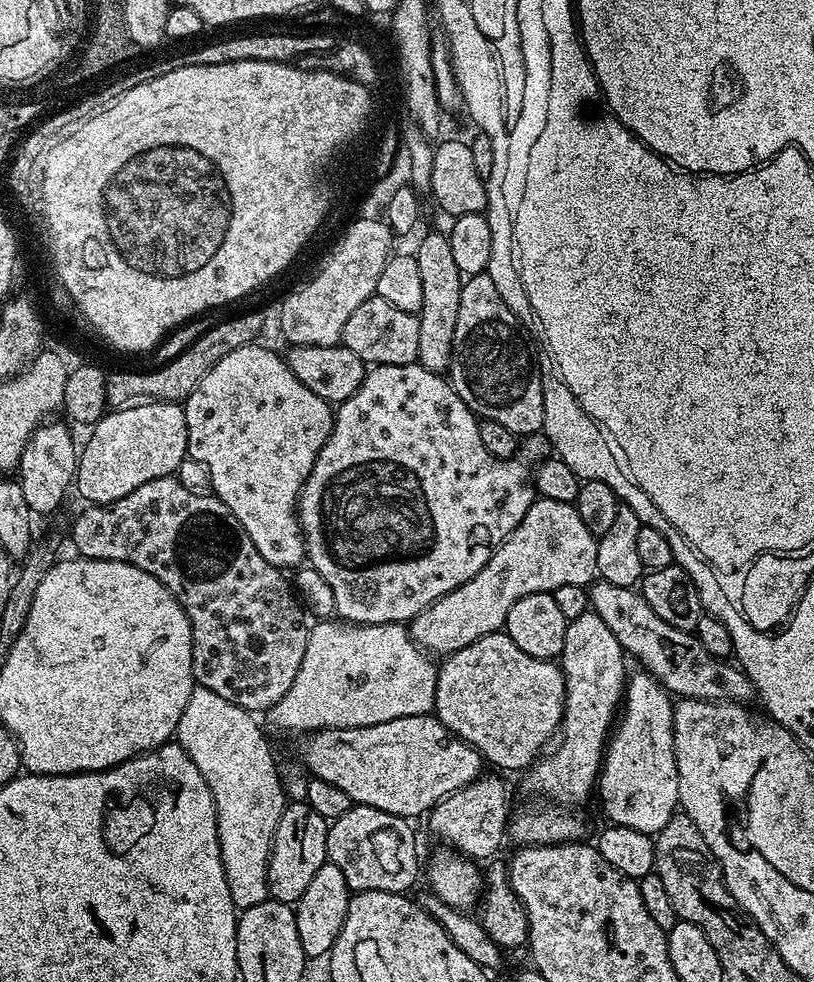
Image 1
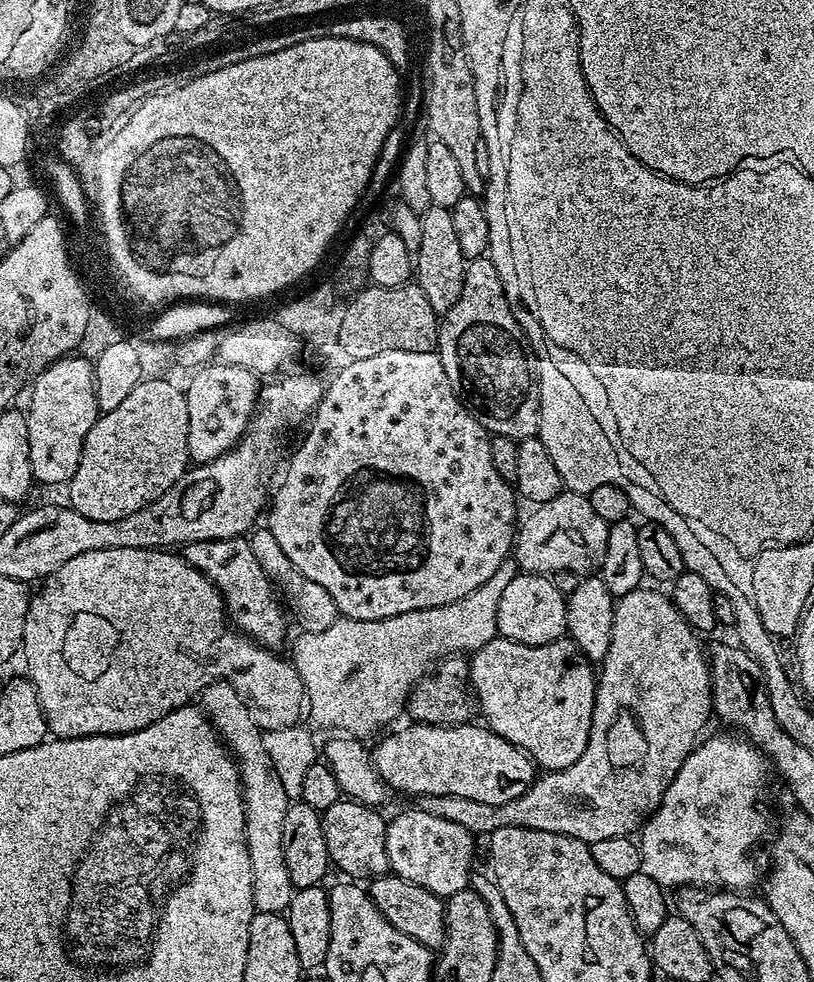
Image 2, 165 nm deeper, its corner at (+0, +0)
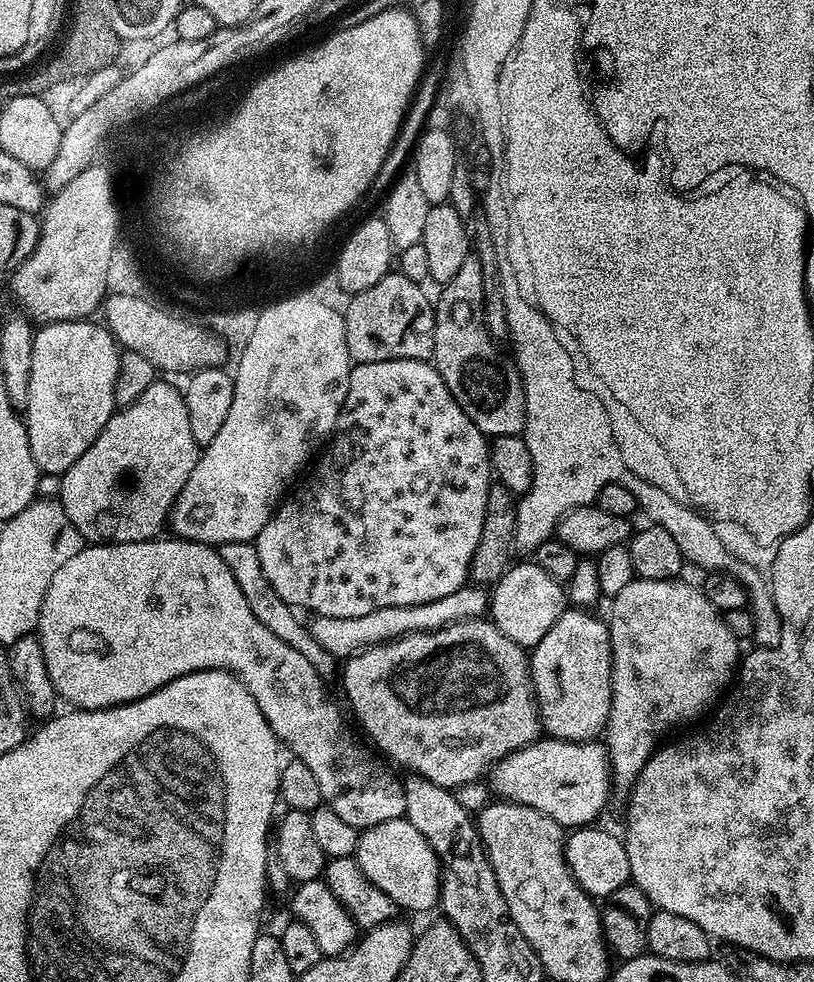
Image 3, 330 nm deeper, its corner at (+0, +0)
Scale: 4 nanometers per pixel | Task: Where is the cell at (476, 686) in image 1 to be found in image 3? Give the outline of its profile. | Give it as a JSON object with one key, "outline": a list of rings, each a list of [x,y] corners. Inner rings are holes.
{"outline":[[[569,607],[554,626],[531,649],[528,657],[528,672],[532,675],[532,692],[536,695],[536,709],[540,712],[540,727],[551,739],[592,742],[603,733],[610,718],[612,697],[612,643],[607,623],[591,611]]]}

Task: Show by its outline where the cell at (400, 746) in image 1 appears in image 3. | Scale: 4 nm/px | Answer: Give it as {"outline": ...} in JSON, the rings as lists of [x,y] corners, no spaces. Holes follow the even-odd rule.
{"outline":[[[551,738],[538,739],[502,758],[492,765],[487,780],[493,797],[530,806],[554,818],[565,830],[595,825],[608,804],[608,791],[614,788],[608,749],[603,743]]]}

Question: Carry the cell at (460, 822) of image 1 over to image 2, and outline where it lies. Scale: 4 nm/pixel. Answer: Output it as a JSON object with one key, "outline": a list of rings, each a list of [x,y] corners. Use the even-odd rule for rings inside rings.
{"outline":[[[418,806],[398,813],[393,820],[387,821],[387,825],[386,854],[391,875],[406,878],[406,882],[414,882],[414,886],[422,886],[441,898],[453,896],[469,887],[473,875],[473,833],[454,822],[434,818],[434,814],[426,814]]]}

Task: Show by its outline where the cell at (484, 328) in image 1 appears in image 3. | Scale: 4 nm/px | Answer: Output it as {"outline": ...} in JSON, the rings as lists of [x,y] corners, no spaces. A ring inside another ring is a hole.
{"outline":[[[470,254],[466,262],[448,284],[439,289],[440,297],[435,297],[436,329],[434,330],[434,350],[432,360],[438,374],[442,374],[442,382],[454,394],[458,406],[489,438],[498,436],[518,436],[524,431],[524,383],[520,380],[520,370],[511,359],[504,360],[499,352],[497,341],[486,330],[484,325],[484,295],[482,294],[482,262],[478,262],[475,254]]]}

